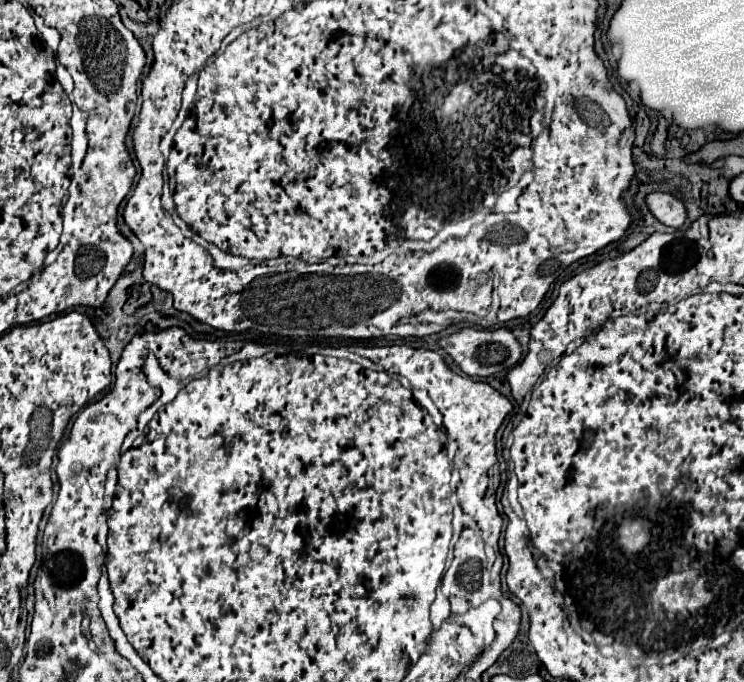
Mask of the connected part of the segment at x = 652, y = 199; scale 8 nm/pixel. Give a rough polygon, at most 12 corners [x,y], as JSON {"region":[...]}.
{"region":[[650,193],[648,207],[668,227],[682,227],[686,207],[670,193]]}

